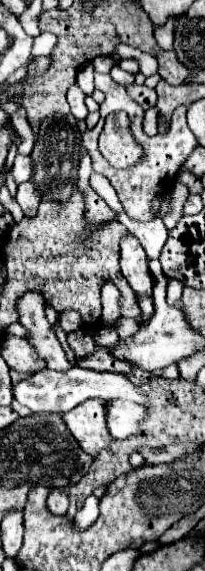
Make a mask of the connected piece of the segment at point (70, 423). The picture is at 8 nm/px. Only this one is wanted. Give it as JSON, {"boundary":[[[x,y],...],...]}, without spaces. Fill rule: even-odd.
{"boundary":[[[86,400],[78,408],[62,414],[66,426],[92,458],[98,456],[100,450],[108,448],[112,442],[106,430],[106,402],[104,400]]]}

